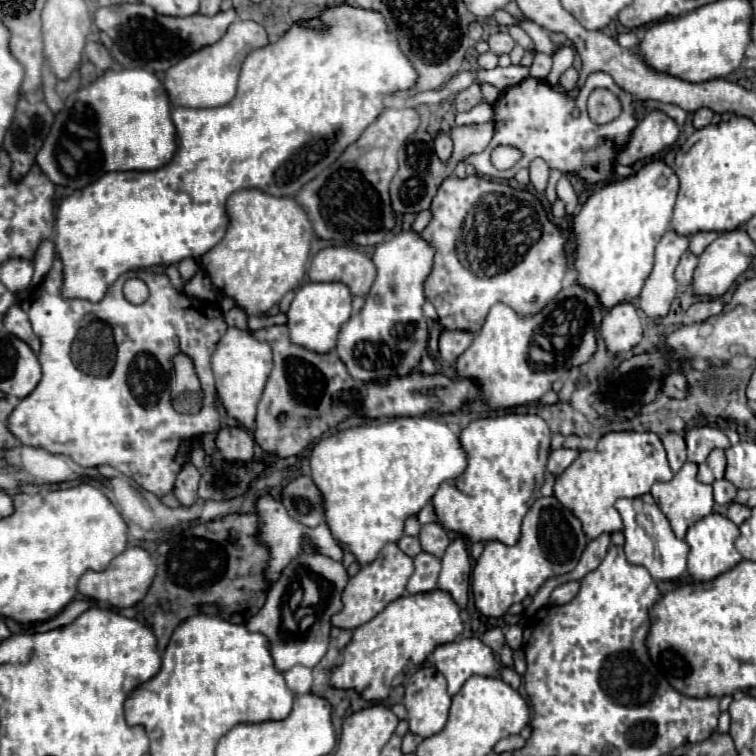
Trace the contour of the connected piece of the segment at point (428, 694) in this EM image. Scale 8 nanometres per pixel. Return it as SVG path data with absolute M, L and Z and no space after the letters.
M434 667L418 669L406 685L404 707L414 735L432 737L440 733L448 723L450 711L450 695L446 691L444 675Z

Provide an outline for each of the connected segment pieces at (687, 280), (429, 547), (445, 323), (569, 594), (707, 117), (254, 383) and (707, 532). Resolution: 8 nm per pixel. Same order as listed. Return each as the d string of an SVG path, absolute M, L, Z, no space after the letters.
M690 249L682 255L678 267L676 267L676 281L682 285L682 287L690 287L692 285L692 273L694 273L694 267L698 263L698 257L694 253L690 253Z
M428 523L428 525L422 525L422 531L418 535L420 539L420 545L422 545L422 551L442 559L446 547L450 545L450 537L448 533L438 525L438 523Z
M480 175L466 179L450 177L440 185L430 211L434 217L422 231L422 237L436 247L436 257L432 273L426 279L424 293L436 307L442 327L476 333L480 331L490 307L498 301L510 305L516 313L522 313L522 317L530 317L540 313L560 293L570 247L562 239L560 231L550 223L546 209L532 193Z
M578 581L564 583L564 585L560 585L560 587L556 587L556 589L552 591L550 603L552 603L552 605L564 605L564 603L568 603L568 601L572 601L572 599L576 597L578 589L580 589L580 583L578 583Z
M706 107L698 109L698 111L694 113L694 127L696 127L696 129L700 129L700 127L710 125L712 117L714 117L714 111L712 111L712 109L706 109Z
M228 327L228 331L220 339L220 343L212 355L212 371L214 371L214 379L216 379L218 399L224 407L224 411L230 417L234 417L242 427L250 429L256 419L256 405L264 391L266 379L272 371L270 345L254 339L250 333L246 333L242 329Z
M712 513L702 521L694 523L686 533L686 543L690 545L688 553L688 573L696 581L712 581L714 577L730 571L734 565L742 561L742 555L734 547L734 539L740 535L740 529L724 515Z

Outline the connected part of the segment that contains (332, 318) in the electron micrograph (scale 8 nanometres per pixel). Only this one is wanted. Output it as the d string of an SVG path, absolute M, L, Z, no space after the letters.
M306 283L296 289L296 297L288 309L288 329L290 329L290 341L294 345L302 345L304 349L314 349L314 353L330 353L334 345L338 343L338 333L342 331L342 325L350 319L350 291L342 283Z

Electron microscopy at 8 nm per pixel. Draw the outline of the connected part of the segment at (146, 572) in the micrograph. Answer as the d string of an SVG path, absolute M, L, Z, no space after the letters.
M128 547L118 557L114 557L114 561L110 561L106 571L100 571L100 573L86 571L78 581L78 591L88 599L96 599L96 601L114 605L118 609L134 607L138 601L144 599L144 595L154 579L154 573L156 573L156 565L146 551L142 547Z

